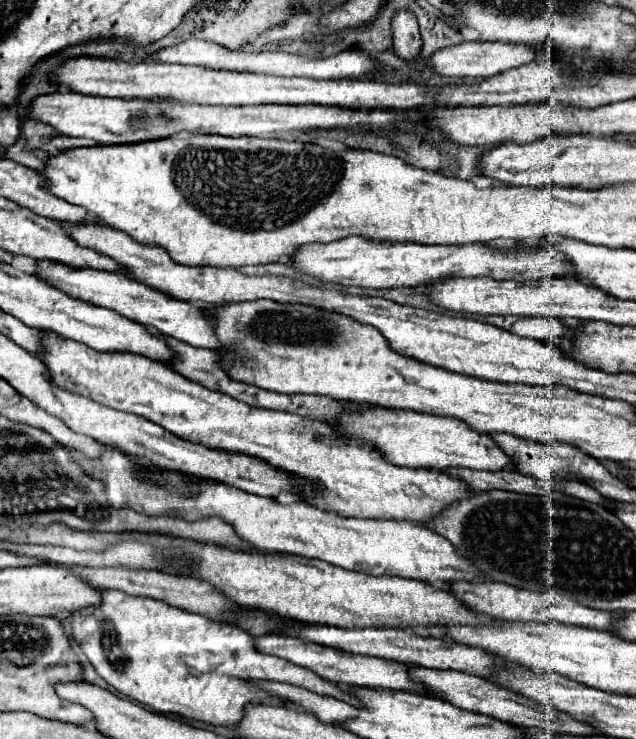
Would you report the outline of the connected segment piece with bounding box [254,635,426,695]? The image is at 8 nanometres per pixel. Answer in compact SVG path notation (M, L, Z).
M266 635L260 639L254 639L254 645L258 651L282 657L294 665L306 667L320 675L322 679L328 679L336 685L358 685L358 687L384 687L384 689L402 689L402 691L414 691L414 693L426 693L424 685L412 681L406 673L404 663L386 661L378 657L364 657L364 655L352 655L334 647L324 647L318 643L306 643L302 639L288 639L282 635Z

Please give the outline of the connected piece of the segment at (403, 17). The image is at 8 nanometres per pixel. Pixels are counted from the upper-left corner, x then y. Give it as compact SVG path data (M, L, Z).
M400 9L392 17L392 39L394 39L394 51L404 59L414 59L420 51L420 33L418 33L418 21L414 11Z

